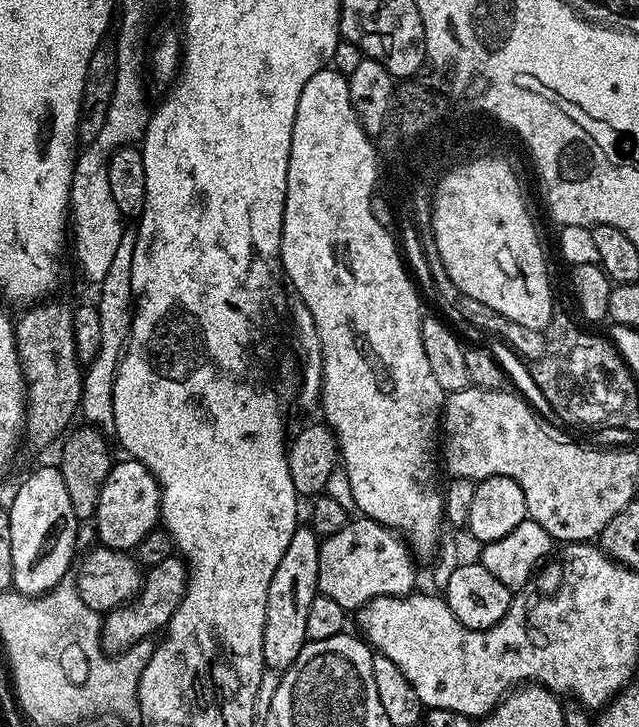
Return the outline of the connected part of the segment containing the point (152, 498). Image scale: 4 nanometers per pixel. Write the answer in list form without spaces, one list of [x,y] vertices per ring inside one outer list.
[[[131,458],[113,463],[107,478],[100,485],[96,498],[96,536],[105,548],[117,550],[136,550],[153,534],[152,527],[157,527],[160,518],[160,490],[156,480],[149,475],[142,465]]]

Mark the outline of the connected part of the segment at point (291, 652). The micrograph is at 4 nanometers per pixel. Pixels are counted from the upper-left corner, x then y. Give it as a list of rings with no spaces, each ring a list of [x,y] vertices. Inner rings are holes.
[[[297,527],[296,533],[300,536],[300,554],[312,552],[312,558],[288,560],[288,553],[282,554],[282,562],[278,562],[278,570],[274,570],[274,578],[270,578],[270,590],[266,594],[266,626],[262,630],[262,658],[263,667],[275,674],[283,674],[298,658],[304,639],[306,624],[306,610],[310,610],[310,602],[317,596],[316,579],[318,578],[318,554],[320,540],[311,527]]]

